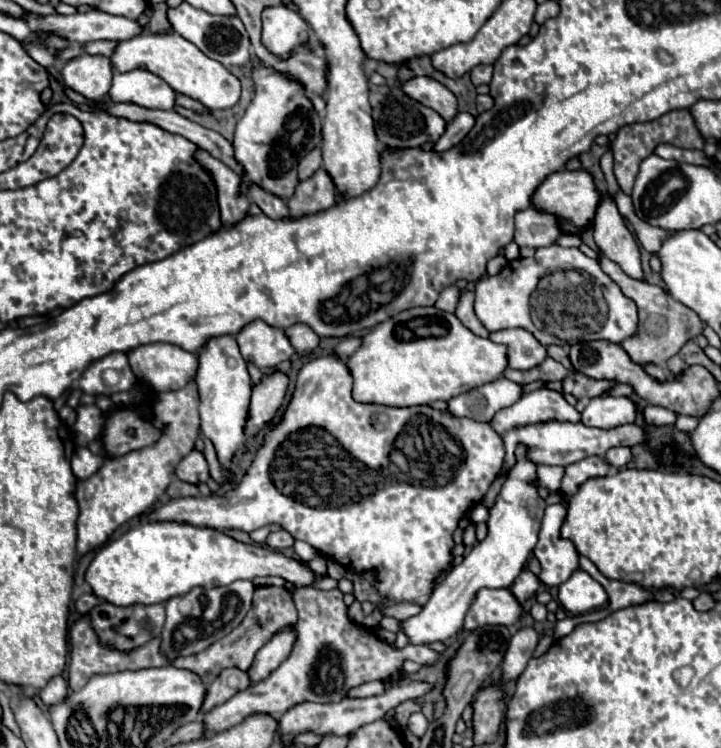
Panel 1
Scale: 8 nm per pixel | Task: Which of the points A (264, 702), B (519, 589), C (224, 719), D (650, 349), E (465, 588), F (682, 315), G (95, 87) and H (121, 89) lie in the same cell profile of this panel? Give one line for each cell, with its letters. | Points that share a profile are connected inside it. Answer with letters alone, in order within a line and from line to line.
A C
B
D F
E
G
H

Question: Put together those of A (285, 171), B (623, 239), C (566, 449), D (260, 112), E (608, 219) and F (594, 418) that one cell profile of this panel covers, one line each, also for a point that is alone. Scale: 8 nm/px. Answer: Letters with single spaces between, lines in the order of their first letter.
A D
B E
C
F

